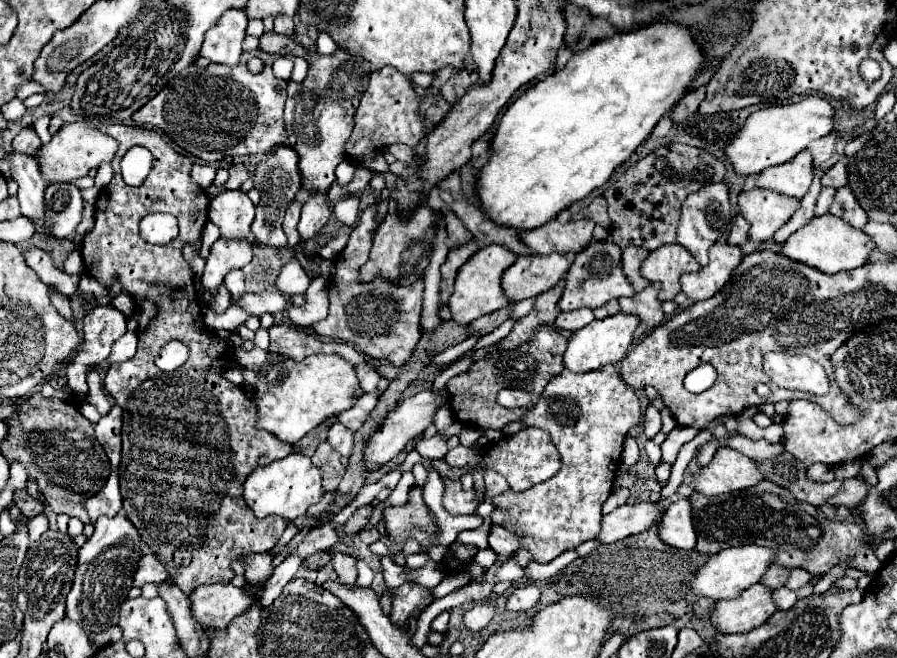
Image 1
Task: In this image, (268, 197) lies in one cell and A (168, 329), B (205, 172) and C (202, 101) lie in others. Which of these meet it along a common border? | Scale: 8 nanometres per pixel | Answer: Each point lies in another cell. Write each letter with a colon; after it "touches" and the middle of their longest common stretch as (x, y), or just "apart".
A: apart
B: apart
C: touches (275, 148)

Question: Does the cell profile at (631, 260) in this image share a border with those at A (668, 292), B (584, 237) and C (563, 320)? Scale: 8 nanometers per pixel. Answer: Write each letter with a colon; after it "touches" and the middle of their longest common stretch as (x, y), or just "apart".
A: touches (640, 271)
B: apart
C: apart

